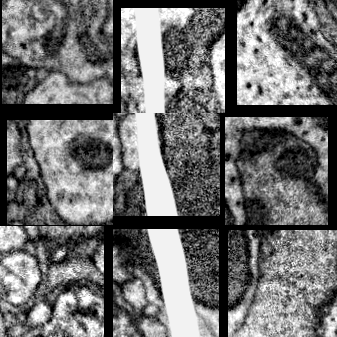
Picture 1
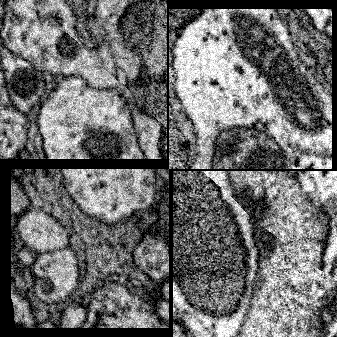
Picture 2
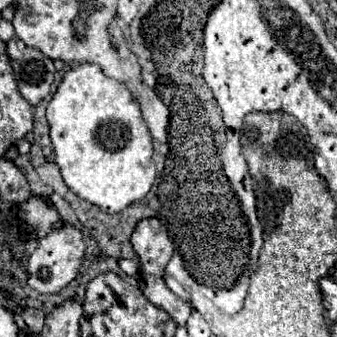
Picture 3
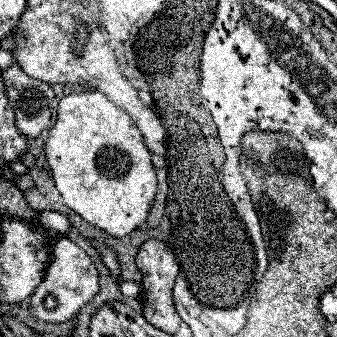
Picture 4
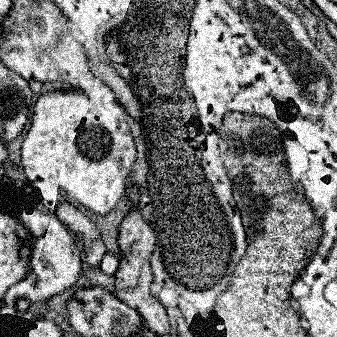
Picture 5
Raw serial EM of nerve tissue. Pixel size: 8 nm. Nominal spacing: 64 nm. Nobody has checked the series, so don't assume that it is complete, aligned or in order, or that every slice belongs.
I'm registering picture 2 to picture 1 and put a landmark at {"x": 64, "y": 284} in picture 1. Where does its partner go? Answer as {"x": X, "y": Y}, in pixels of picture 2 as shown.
{"x": 103, "y": 280}

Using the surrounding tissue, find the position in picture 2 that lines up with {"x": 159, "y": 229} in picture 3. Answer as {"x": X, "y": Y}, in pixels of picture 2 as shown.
{"x": 161, "y": 242}

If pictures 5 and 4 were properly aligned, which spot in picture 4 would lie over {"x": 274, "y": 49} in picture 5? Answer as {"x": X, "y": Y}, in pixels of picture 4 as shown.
{"x": 288, "y": 65}

